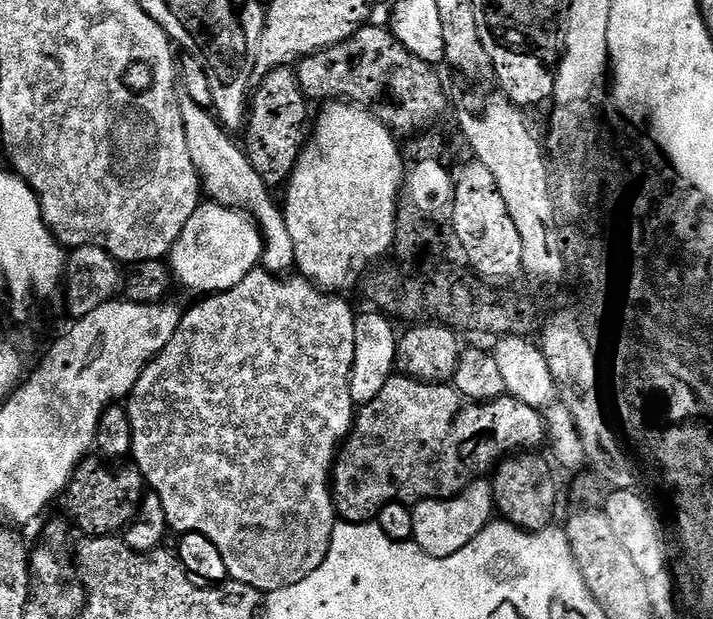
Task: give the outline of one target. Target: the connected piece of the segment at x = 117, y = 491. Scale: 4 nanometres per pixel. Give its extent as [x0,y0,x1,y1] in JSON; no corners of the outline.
[67,466,146,536]

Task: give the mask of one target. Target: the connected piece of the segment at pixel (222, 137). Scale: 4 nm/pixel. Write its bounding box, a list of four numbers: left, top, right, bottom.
[181,99,296,275]

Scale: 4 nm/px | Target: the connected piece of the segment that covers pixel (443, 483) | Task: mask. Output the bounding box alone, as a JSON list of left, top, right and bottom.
[330,374,548,524]

